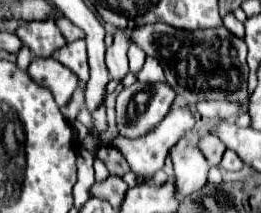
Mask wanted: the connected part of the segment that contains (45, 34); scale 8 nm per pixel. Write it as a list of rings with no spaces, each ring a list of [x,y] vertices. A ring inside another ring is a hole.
[[[53,19],[47,21],[29,21],[17,29],[17,37],[33,51],[37,57],[51,57],[53,51],[65,45],[61,33]]]

